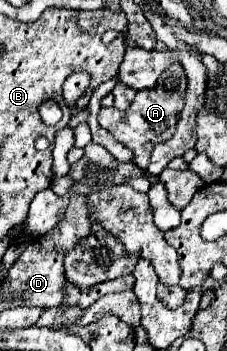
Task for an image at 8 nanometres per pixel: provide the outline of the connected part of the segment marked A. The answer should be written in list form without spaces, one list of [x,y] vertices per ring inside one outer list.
[[[173,62],[169,68],[169,88],[165,86],[155,86],[151,90],[141,90],[137,92],[135,100],[131,102],[131,108],[129,110],[115,110],[115,108],[101,108],[99,110],[99,124],[109,130],[125,148],[129,148],[135,156],[133,156],[133,162],[141,168],[141,170],[147,170],[147,164],[149,164],[149,154],[153,150],[155,144],[159,142],[165,142],[173,136],[175,132],[175,126],[177,126],[177,118],[179,118],[179,112],[183,110],[183,104],[185,104],[185,90],[187,90],[187,76],[185,76],[185,70],[179,62]]]

